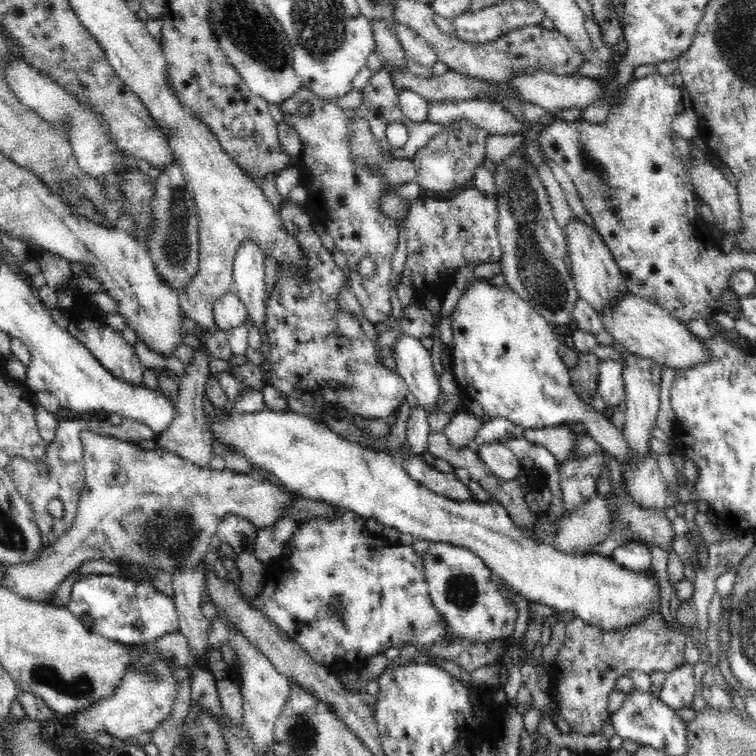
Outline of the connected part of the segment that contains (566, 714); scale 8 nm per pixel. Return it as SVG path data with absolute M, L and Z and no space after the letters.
M660 611L642 617L641 624L635 623L622 629L598 628L575 617L565 624L562 647L548 667L550 683L553 680L555 684L553 692L550 686L549 693L552 693L562 718L568 722L572 731L584 736L596 733L611 716L608 694L614 690L614 682L626 676L629 670L640 670L646 674L656 671L671 673L678 666L684 666L685 642L686 635L672 632Z

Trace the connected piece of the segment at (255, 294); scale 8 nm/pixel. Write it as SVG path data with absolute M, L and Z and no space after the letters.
M245 240L233 260L233 291L247 309L248 318L261 328L266 326L265 255L253 240Z

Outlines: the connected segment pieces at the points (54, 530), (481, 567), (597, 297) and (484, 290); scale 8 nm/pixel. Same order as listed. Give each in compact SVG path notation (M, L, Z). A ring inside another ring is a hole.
M58 417L58 426L53 442L48 444L46 460L42 460L42 462L25 462L22 458L9 460L5 469L13 478L15 487L20 491L22 498L26 499L30 505L36 524L41 529L42 541L46 546L56 542L74 524L85 480L84 442L82 441L82 434L85 432L130 442L156 437L154 431L144 424L134 423L130 420L122 421L118 426L114 426L108 420L75 420L73 417L65 420ZM53 498L59 498L63 502L64 514L60 519L55 518L48 511L48 502Z
M434 544L424 552L423 563L430 598L437 612L454 628L452 642L460 643L465 638L470 644L484 644L511 639L518 610L502 595L492 571L474 552L466 547Z
M576 220L566 226L564 238L568 238L568 252L570 252L569 257L572 260L571 276L579 298L588 302L596 313L600 312L604 306L610 306L618 298L618 294L629 292L620 275L618 263L614 262L610 249L597 230L590 230L584 222Z
M474 277L470 286L460 296L456 308L450 312L452 321L452 364L450 371L456 379L461 394L478 402L484 414L490 418L506 419L522 429L540 429L558 427L564 424L575 424L582 427L592 438L602 446L603 450L611 454L622 465L623 478L628 491L636 499L638 507L642 509L664 509L666 507L666 479L658 467L655 456L637 456L629 448L625 436L613 425L607 416L599 413L590 404L581 399L573 388L570 369L564 365L559 356L557 334L552 326L538 312L519 299L506 284L499 288L490 284L491 278L479 279Z

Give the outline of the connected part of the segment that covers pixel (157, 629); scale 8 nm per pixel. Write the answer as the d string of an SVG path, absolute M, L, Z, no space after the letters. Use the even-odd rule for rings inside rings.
M86 574L72 586L65 607L72 613L90 612L94 615L94 631L102 637L125 645L154 642L160 636L179 630L175 602L158 591L148 579L106 574Z

